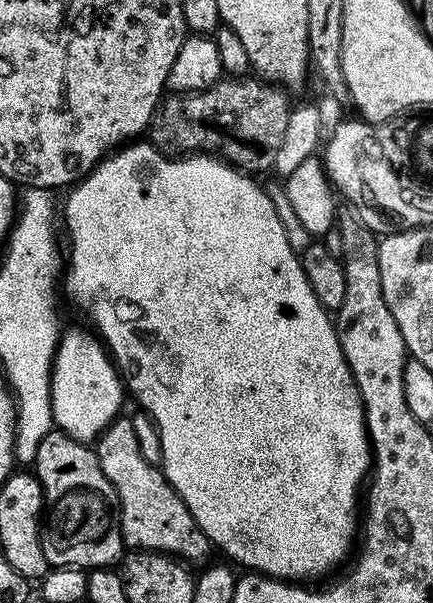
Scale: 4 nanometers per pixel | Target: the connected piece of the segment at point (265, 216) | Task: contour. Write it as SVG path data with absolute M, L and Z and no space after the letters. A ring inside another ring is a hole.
M131 142L111 152L106 159L99 162L89 174L82 177L77 184L73 185L65 193L65 195L67 194L66 209L63 212L61 209L60 216L61 219L62 216L66 219L66 232L70 235L70 252L68 248L68 272L70 268L70 277L67 280L65 277L64 288L66 284L67 290L74 292L75 298L86 308L92 307L93 304L98 304L99 310L102 311L103 322L111 324L116 335L123 336L123 340L116 341L114 345L111 343L108 348L117 367L118 375L122 378L125 391L129 395L131 392L138 399L137 407L149 412L150 417L154 419L154 425L158 427L158 433L160 434L160 450L162 451L160 467L162 473L165 474L167 482L174 487L176 494L180 494L180 498L184 498L184 506L188 506L192 518L196 518L200 530L204 530L204 534L210 540L211 545L217 551L219 548L220 551L227 552L231 556L229 559L235 565L243 564L243 569L260 572L263 576L277 576L279 580L314 582L317 581L314 580L317 576L322 576L325 572L331 571L330 573L333 573L335 571L333 568L346 555L349 557L352 549L355 547L356 533L360 528L360 489L363 487L364 481L372 468L370 438L366 435L366 415L364 414L364 406L360 398L360 390L352 378L352 370L344 358L344 350L340 350L338 329L335 321L332 319L331 313L316 298L312 286L308 286L308 278L302 269L299 253L295 252L284 234L284 226L280 222L280 214L276 214L276 206L272 206L269 191L265 187L262 189L254 180L257 179L253 175L235 168L233 164L228 164L225 160L219 160L217 156L186 154L181 158L171 158L169 155L159 152L149 142Z

